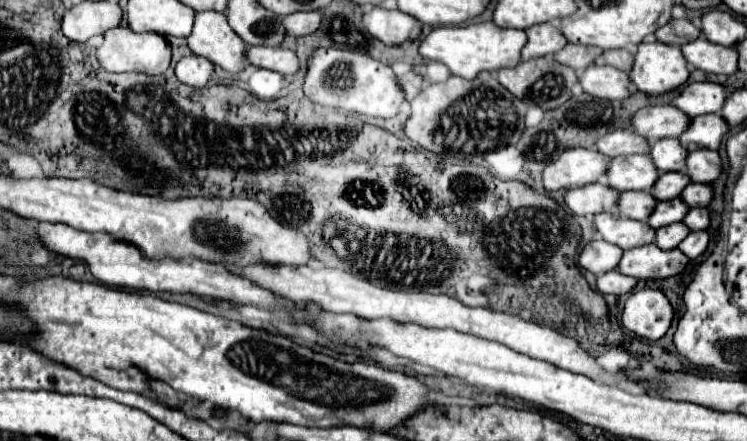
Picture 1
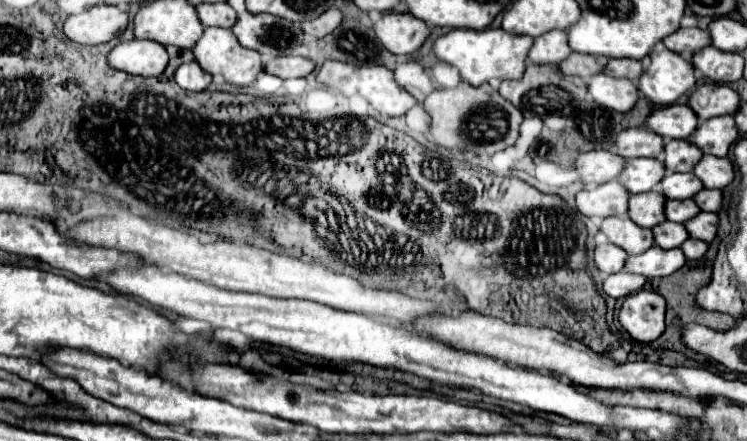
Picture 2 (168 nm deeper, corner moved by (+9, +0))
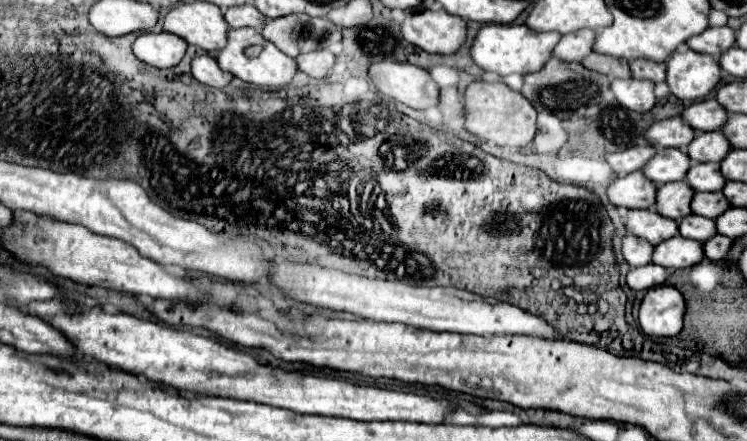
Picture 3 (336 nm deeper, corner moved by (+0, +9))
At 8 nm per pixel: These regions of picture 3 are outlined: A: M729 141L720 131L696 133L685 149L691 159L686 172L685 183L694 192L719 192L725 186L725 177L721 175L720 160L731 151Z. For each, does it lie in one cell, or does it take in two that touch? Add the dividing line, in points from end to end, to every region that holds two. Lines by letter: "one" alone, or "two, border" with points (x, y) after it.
A: two, border (692, 163), (705, 161), (717, 161), (719, 163)

